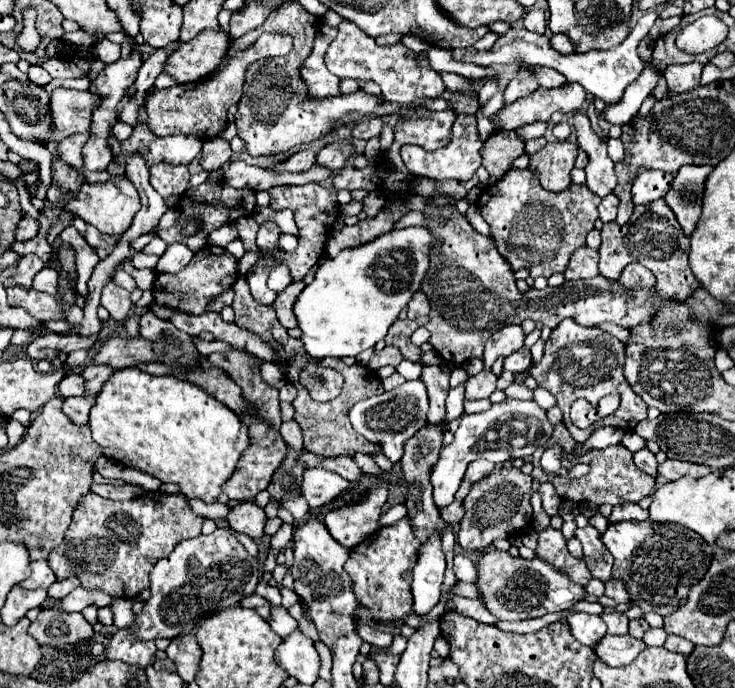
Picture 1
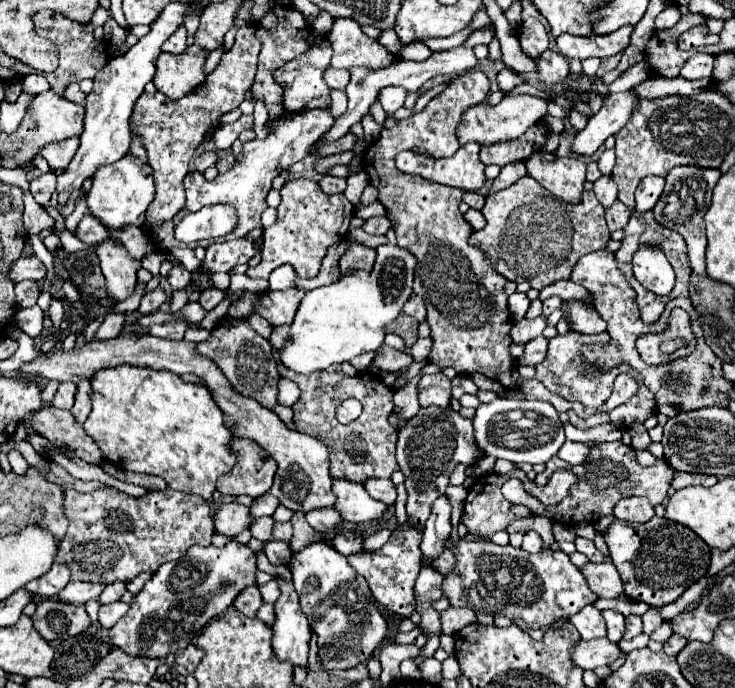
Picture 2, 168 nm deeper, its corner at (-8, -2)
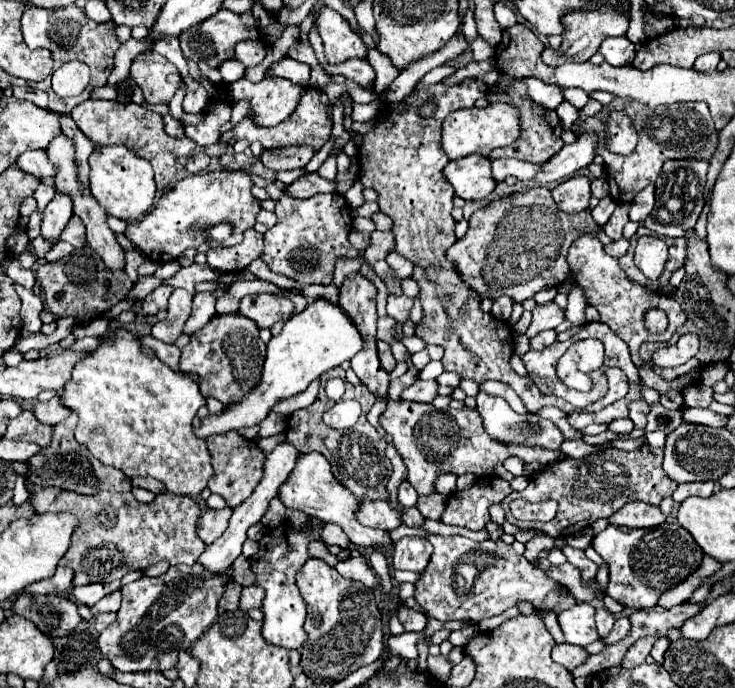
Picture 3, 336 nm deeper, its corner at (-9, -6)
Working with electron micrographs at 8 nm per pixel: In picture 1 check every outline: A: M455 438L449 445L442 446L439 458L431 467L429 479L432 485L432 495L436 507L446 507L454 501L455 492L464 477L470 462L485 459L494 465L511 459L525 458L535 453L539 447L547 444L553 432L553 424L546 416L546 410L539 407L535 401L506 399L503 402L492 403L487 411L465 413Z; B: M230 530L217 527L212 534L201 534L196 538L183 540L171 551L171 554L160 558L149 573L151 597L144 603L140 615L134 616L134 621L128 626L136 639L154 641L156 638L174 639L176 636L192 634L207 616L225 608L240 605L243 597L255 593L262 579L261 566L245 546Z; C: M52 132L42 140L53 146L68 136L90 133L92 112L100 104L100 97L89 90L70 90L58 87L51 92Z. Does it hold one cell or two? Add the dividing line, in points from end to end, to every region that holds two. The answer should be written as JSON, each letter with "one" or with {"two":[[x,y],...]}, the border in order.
{"A":"one","B":"one","C":"one"}

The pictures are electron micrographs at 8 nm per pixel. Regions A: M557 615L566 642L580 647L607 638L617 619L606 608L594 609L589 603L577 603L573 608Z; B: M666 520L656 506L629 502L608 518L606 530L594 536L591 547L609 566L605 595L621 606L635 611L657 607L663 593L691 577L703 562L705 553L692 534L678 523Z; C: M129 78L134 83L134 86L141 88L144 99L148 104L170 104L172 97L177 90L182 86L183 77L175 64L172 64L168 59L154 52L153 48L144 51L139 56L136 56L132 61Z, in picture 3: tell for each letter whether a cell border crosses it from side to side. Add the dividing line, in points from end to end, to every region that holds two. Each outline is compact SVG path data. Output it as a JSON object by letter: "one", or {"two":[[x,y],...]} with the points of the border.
{"A":{"two":[[596,609],[594,615],[595,626],[597,634],[601,638]]},"B":{"two":[[665,521],[650,528],[609,524]]},"C":"one"}

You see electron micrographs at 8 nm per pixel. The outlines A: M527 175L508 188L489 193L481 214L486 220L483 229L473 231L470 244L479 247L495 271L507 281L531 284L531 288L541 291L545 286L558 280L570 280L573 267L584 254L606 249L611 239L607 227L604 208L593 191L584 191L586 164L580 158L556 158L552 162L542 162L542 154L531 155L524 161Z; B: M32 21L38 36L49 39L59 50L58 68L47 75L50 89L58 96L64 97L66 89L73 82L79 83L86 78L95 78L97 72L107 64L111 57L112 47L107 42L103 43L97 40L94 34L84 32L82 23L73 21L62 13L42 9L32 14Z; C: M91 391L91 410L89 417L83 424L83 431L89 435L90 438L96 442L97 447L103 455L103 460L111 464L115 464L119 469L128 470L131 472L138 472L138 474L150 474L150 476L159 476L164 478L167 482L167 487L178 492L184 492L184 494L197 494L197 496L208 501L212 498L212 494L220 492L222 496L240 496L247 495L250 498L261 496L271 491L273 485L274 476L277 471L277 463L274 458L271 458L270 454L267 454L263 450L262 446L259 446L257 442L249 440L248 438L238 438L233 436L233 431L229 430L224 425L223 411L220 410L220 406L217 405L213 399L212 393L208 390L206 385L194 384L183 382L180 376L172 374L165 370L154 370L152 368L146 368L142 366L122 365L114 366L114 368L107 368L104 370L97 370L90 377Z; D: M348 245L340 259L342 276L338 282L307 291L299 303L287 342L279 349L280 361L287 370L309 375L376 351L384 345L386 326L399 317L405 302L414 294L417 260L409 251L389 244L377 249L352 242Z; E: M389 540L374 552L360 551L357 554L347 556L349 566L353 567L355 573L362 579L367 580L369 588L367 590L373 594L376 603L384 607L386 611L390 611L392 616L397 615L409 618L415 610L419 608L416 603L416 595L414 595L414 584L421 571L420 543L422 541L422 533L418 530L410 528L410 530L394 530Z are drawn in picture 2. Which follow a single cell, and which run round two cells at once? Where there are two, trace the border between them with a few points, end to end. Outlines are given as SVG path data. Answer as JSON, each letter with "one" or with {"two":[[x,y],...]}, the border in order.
{"A":{"two":[[527,175],[534,177],[559,200],[569,203],[577,202],[584,191]]},"B":"one","C":{"two":[[234,437],[229,442],[229,448],[235,457],[235,461],[215,482],[216,489]]},"D":{"two":[[376,249],[375,258],[369,270],[354,269],[342,275]]},"E":"one"}

